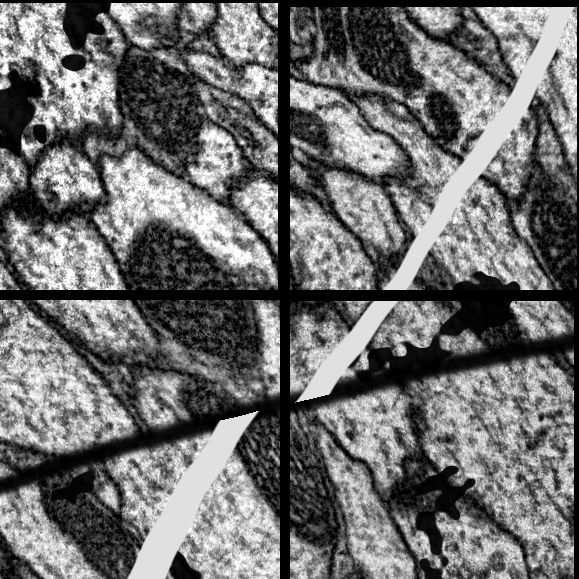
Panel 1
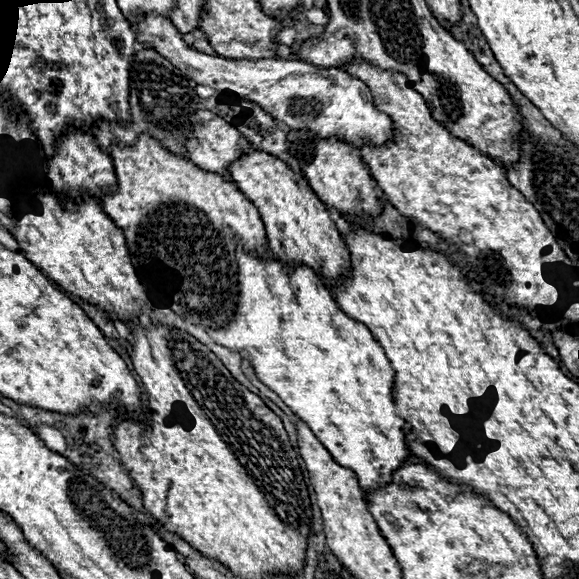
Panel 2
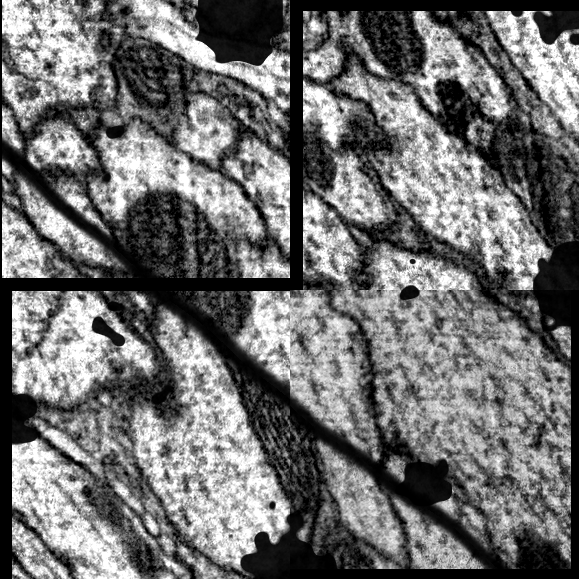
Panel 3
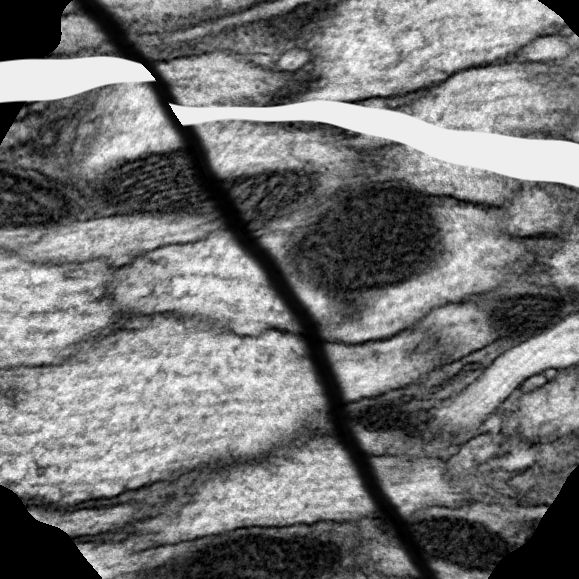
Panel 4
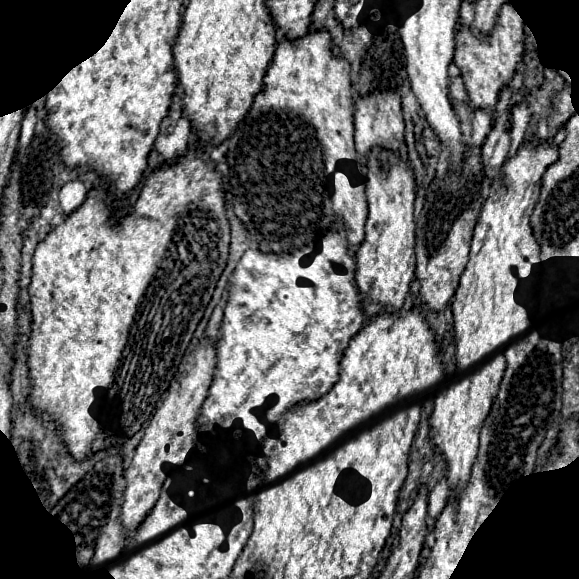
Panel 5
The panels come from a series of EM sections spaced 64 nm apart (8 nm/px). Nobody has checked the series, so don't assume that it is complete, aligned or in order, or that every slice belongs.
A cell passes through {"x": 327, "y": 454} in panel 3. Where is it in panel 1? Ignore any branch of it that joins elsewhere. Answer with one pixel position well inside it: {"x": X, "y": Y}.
{"x": 380, "y": 554}

